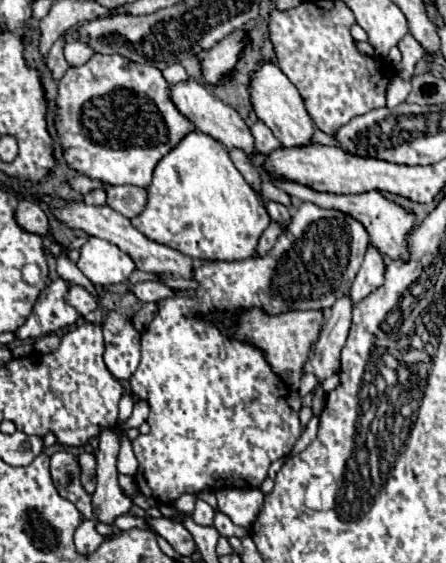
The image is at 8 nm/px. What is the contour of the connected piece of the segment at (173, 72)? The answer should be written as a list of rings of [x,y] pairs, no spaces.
[[[173,64],[173,66],[165,68],[163,76],[167,78],[169,84],[173,84],[173,82],[185,82],[185,78],[189,78],[187,72],[185,72],[185,68],[181,64]]]

